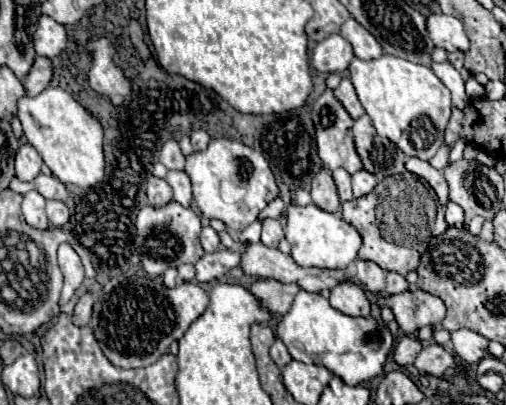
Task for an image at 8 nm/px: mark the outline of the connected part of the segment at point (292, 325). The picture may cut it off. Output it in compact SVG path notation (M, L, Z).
M300 291L296 295L292 309L278 323L278 339L284 341L292 359L322 365L346 385L360 385L380 375L394 345L386 323L382 327L374 317L348 317L338 309L332 309L328 299L320 293L308 291Z

